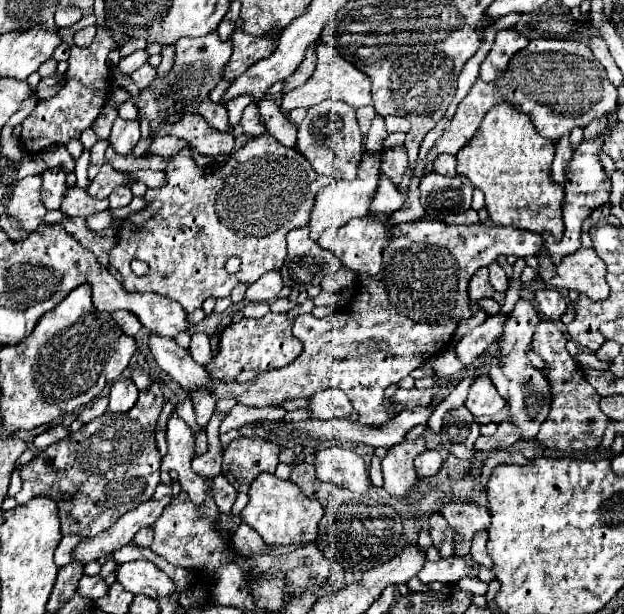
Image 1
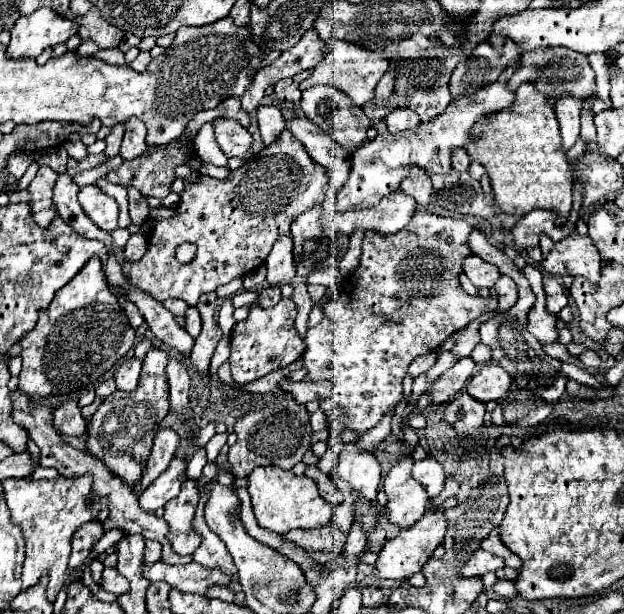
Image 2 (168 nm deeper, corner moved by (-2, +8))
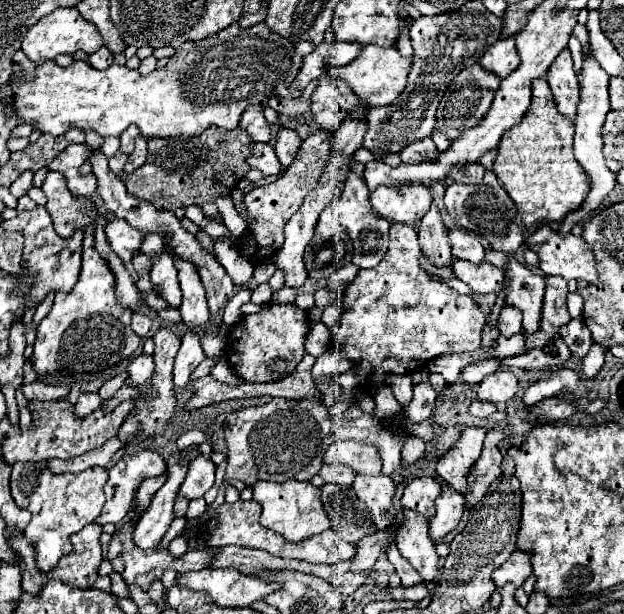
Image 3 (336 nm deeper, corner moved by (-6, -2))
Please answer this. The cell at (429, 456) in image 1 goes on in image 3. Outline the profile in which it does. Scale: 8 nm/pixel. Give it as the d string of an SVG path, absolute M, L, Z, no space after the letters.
M419 476L405 486L401 504L415 512L421 512L425 518L431 518L431 512L435 512L433 502L439 494L441 494L441 486L435 482L435 478Z

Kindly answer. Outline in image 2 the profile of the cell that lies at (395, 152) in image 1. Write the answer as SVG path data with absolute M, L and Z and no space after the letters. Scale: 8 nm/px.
M413 166L411 168L411 176L401 182L401 190L405 194L413 196L421 206L429 206L431 204L431 194L433 194L431 180L417 166Z

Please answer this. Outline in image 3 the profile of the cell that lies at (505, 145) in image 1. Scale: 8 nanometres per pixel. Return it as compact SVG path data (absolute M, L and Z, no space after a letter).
M535 78L531 84L533 98L523 120L507 130L499 142L493 162L501 186L517 206L523 226L541 226L561 222L571 210L579 208L587 196L587 176L573 156L573 128L559 116L549 84L545 78Z

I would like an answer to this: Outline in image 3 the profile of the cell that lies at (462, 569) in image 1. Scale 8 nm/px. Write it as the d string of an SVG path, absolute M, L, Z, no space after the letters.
M517 550L515 554L511 554L511 558L503 566L493 570L493 582L495 582L495 586L505 586L507 582L511 582L515 586L521 586L523 580L531 574L533 574L531 572L531 562L527 560L527 554Z

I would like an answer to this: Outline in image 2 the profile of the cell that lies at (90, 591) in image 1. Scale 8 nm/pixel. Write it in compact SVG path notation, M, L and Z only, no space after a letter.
M105 568L103 572L103 584L101 584L107 592L113 592L113 594L125 594L129 590L129 582L127 578L123 578L115 568Z

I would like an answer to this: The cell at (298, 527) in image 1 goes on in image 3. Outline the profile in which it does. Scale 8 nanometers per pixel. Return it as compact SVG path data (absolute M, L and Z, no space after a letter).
M259 480L253 484L251 490L253 490L253 500L263 506L263 512L259 518L261 526L273 530L275 534L283 536L289 542L301 542L303 538L311 538L311 536L321 534L327 528L331 528L331 520L319 500L321 490L315 488L311 482L289 480L283 484L275 484L275 482Z

